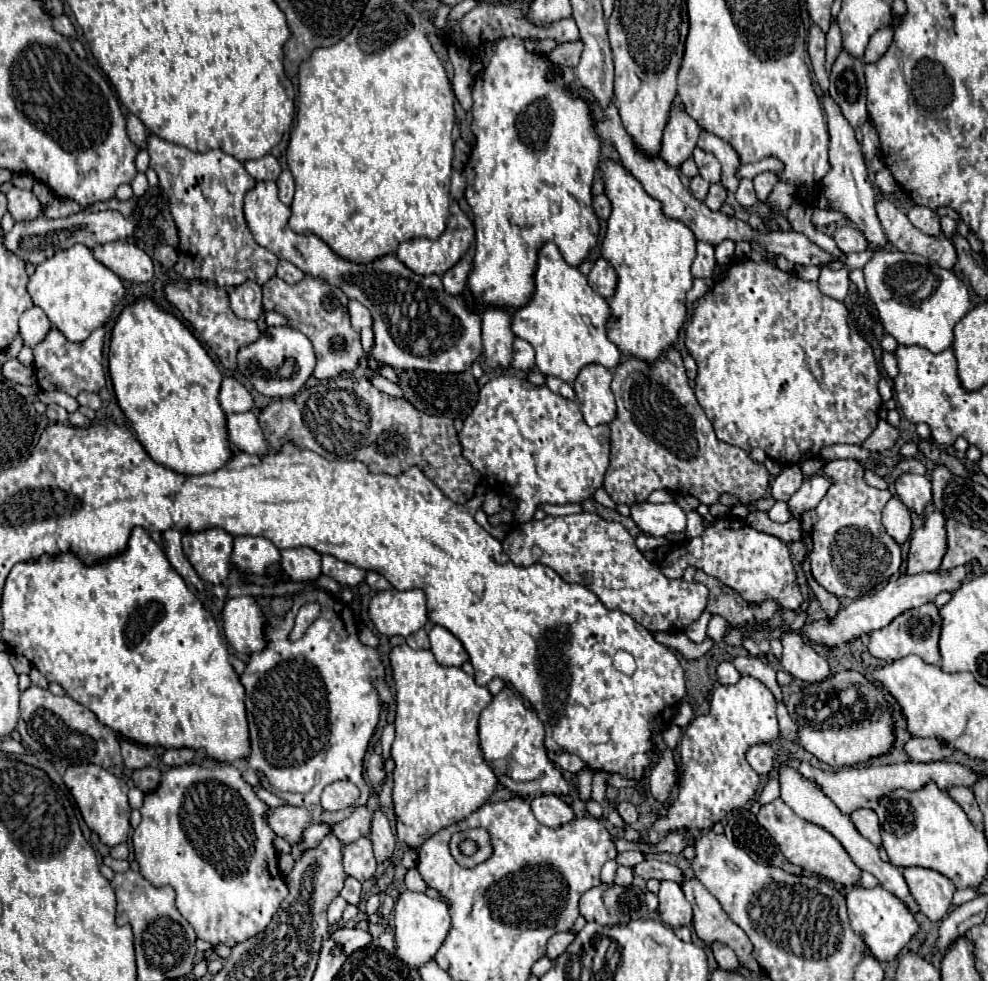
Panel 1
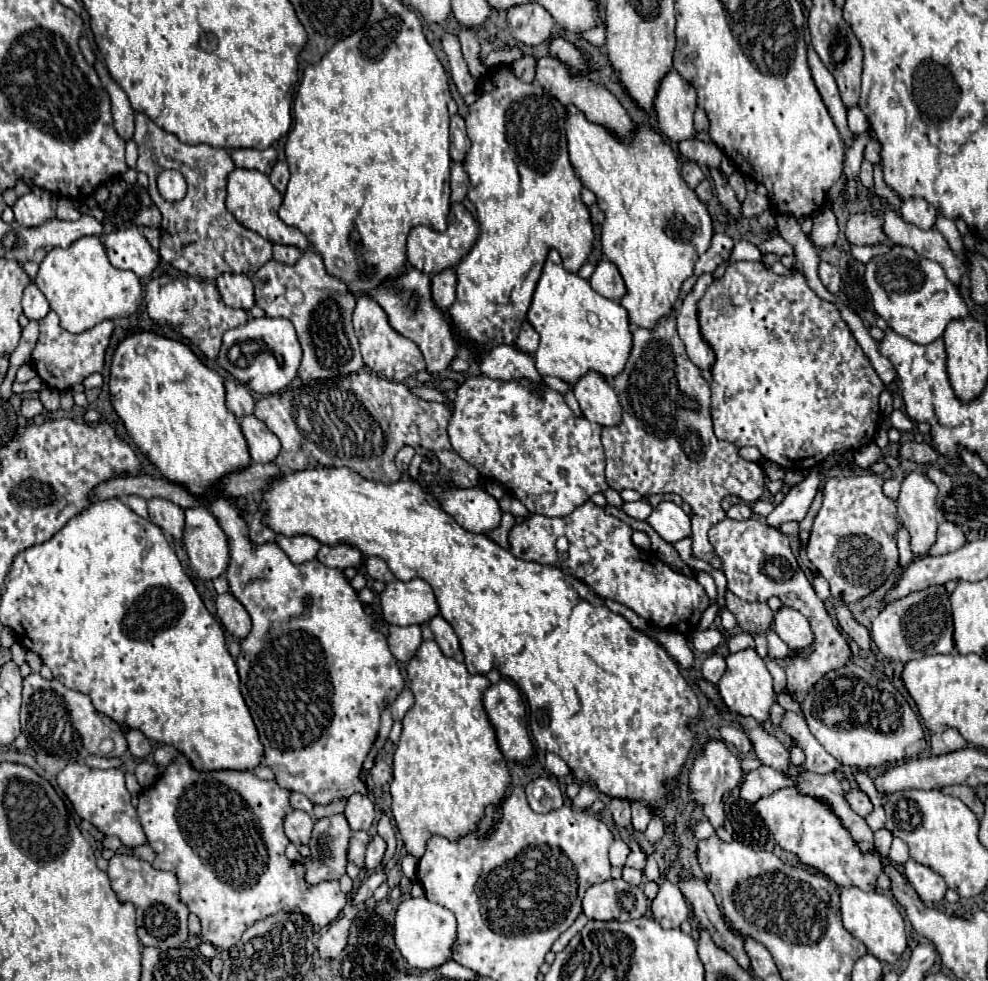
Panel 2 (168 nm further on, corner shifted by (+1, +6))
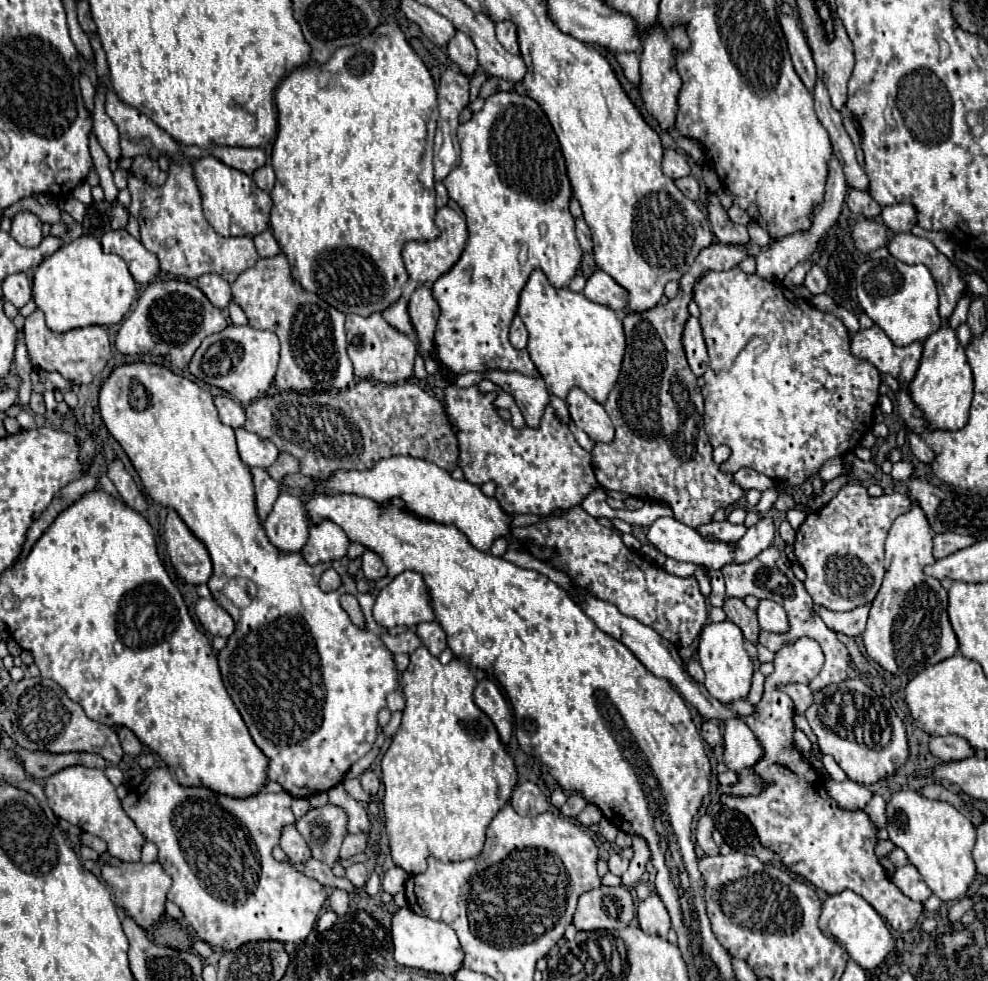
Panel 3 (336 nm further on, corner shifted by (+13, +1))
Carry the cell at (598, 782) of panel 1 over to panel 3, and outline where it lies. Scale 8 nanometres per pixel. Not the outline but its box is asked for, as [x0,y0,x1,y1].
[561,793,585,819]

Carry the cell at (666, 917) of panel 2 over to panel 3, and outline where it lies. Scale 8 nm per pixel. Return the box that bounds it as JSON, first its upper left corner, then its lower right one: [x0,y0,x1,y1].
[637,893,671,937]

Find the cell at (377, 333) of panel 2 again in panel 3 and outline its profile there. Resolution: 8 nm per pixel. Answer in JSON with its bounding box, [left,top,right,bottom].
[347,313,417,383]

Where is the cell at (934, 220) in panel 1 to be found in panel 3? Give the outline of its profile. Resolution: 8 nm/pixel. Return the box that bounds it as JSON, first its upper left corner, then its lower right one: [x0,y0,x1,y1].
[881,203,917,233]

